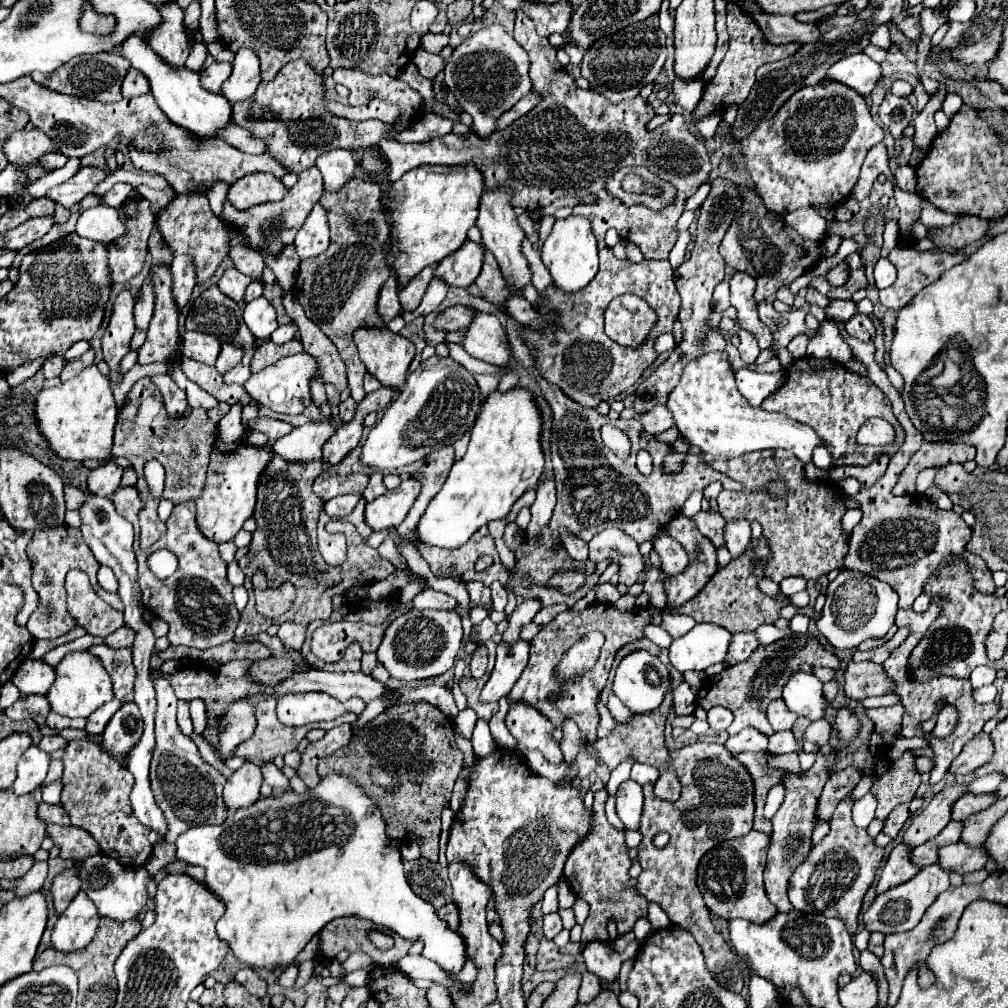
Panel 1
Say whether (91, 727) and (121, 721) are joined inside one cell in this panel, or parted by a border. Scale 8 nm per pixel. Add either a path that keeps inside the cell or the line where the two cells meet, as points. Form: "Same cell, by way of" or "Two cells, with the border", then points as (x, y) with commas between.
Two cells, with the border (101, 735), (104, 733), (104, 730), (106, 729), (106, 726), (108, 725), (110, 718), (112, 718), (112, 716), (123, 706), (123, 703)

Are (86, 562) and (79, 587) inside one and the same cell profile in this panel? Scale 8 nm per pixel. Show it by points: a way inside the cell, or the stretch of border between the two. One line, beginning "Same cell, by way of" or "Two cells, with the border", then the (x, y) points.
Two cells, with the border (76, 626), (76, 622), (74, 622), (72, 615), (67, 609), (65, 581), (70, 570), (80, 569), (82, 572), (85, 572), (98, 596), (113, 609)

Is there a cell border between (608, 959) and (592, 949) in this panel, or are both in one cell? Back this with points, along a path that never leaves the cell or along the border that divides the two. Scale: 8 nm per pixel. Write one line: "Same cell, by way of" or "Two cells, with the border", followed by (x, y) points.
Same cell, by way of (600, 954)

